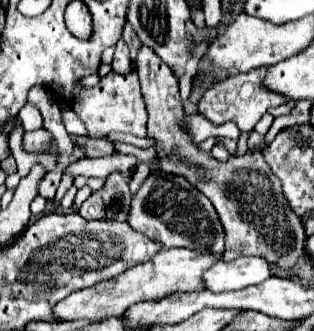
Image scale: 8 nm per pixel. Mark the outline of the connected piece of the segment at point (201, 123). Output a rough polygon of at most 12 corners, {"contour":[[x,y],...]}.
{"contour":[[203,115],[185,117],[195,143],[207,137],[239,139],[235,123],[213,125]]}

